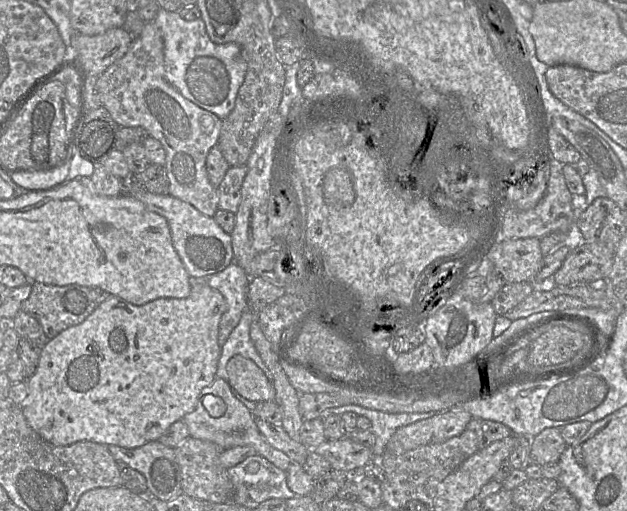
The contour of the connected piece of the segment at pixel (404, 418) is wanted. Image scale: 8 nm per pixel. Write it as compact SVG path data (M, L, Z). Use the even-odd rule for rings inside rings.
M348 404L348 405L343 405L339 407L334 407L334 408L329 408L326 410L326 415L330 414L343 414L345 412L355 412L358 416L362 415L367 417L371 421L371 431L375 435L375 444L372 447L373 454L374 454L374 459L373 460L378 460L381 458L383 452L385 451L385 447L387 442L390 440L392 435L395 433L395 431L402 427L409 425L411 423L414 423L419 420L427 419L430 418L436 414L446 412L448 410L442 410L442 411L430 411L426 413L386 413L378 410L373 410L373 409L368 409L359 405L355 404Z

